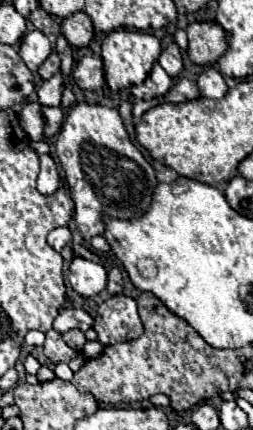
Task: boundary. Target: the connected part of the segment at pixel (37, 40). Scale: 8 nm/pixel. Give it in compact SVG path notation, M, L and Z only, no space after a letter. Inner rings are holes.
M32 30L32 32L26 32L22 42L20 42L20 58L24 60L24 64L36 72L38 66L50 56L52 48L50 48L50 42L48 38L40 32L40 30Z

